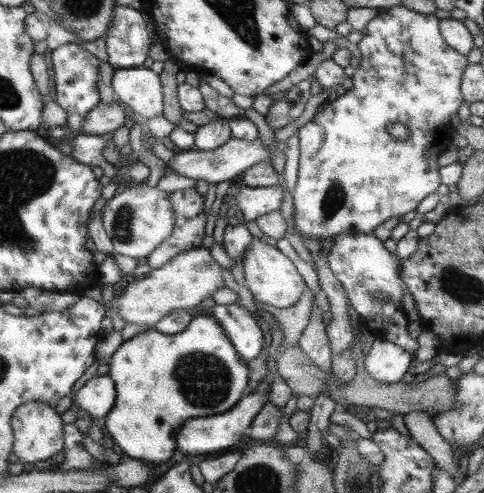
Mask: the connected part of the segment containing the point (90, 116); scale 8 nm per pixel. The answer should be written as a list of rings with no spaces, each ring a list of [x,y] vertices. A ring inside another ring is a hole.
[[[115,100],[110,104],[99,102],[86,113],[80,125],[80,133],[91,136],[111,135],[117,128],[124,126],[125,116],[125,110]]]

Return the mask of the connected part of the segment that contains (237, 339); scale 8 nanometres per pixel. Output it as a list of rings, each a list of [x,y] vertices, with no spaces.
[[[232,303],[215,304],[211,307],[211,312],[206,313],[217,319],[240,358],[246,362],[257,358],[263,346],[263,332],[249,311],[237,303]]]

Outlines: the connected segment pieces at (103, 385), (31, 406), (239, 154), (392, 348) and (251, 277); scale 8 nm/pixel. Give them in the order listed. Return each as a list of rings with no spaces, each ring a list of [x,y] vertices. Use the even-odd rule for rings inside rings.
[[[95,374],[74,393],[73,405],[87,412],[93,419],[103,419],[113,407],[115,393],[111,378]]]
[[[45,402],[20,404],[12,418],[13,454],[19,462],[49,460],[63,448],[60,415]]]
[[[230,138],[214,150],[175,154],[171,161],[165,163],[164,174],[173,172],[195,181],[205,180],[212,188],[223,180],[238,181],[241,172],[247,170],[249,166],[253,166],[257,162],[270,161],[270,154],[269,148],[263,146],[263,142],[259,138],[255,138],[252,142]]]
[[[376,338],[369,346],[369,351],[365,355],[364,368],[373,380],[377,380],[379,383],[391,384],[407,378],[407,368],[414,360],[414,356],[406,352],[404,348]]]
[[[252,237],[247,250],[242,257],[243,280],[256,302],[262,302],[273,308],[289,308],[299,299],[305,284],[301,275],[297,273],[293,263],[285,257],[277,247]]]

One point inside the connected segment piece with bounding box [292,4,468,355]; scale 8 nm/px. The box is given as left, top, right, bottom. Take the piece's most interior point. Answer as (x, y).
(351, 175)

